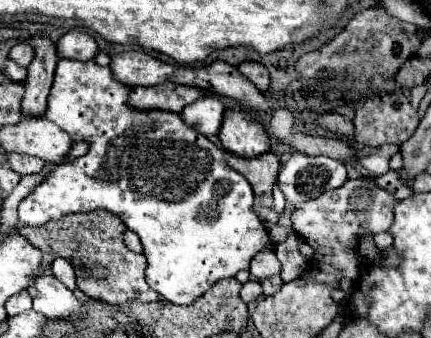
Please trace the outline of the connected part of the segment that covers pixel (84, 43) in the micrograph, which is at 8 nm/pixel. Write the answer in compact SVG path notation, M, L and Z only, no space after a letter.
M71 30L65 36L61 36L61 40L57 42L57 52L59 56L67 56L73 60L93 60L97 54L97 42L91 34L87 34L85 30Z

